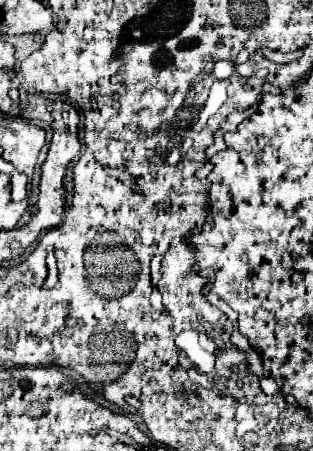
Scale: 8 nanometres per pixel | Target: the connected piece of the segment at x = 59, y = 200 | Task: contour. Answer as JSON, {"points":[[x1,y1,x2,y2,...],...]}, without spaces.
{"points":[[31,95,31,97,28,96,26,116,23,117,28,120,52,122,50,123,52,139,50,149,48,149,48,157,46,157,46,161,42,165,40,193,38,193,38,203,36,203,38,211,36,211,36,217,34,217,34,231,48,231,50,227,56,227,62,221,62,205,64,205,64,187,62,187,62,181,64,181,66,165,80,151,80,141,78,141,80,115,72,105,68,105,66,102]]}

